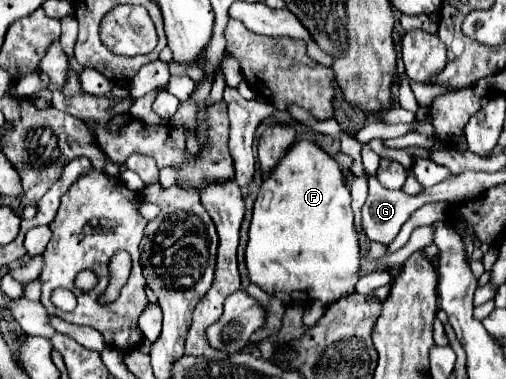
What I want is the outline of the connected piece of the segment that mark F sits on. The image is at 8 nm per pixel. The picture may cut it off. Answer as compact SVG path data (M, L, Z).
M295 142L285 160L281 160L267 180L263 180L253 208L249 242L245 248L245 266L249 280L269 296L279 298L283 304L319 300L329 306L341 296L355 292L355 282L359 278L359 242L351 210L351 194L345 186L339 164L313 142Z

